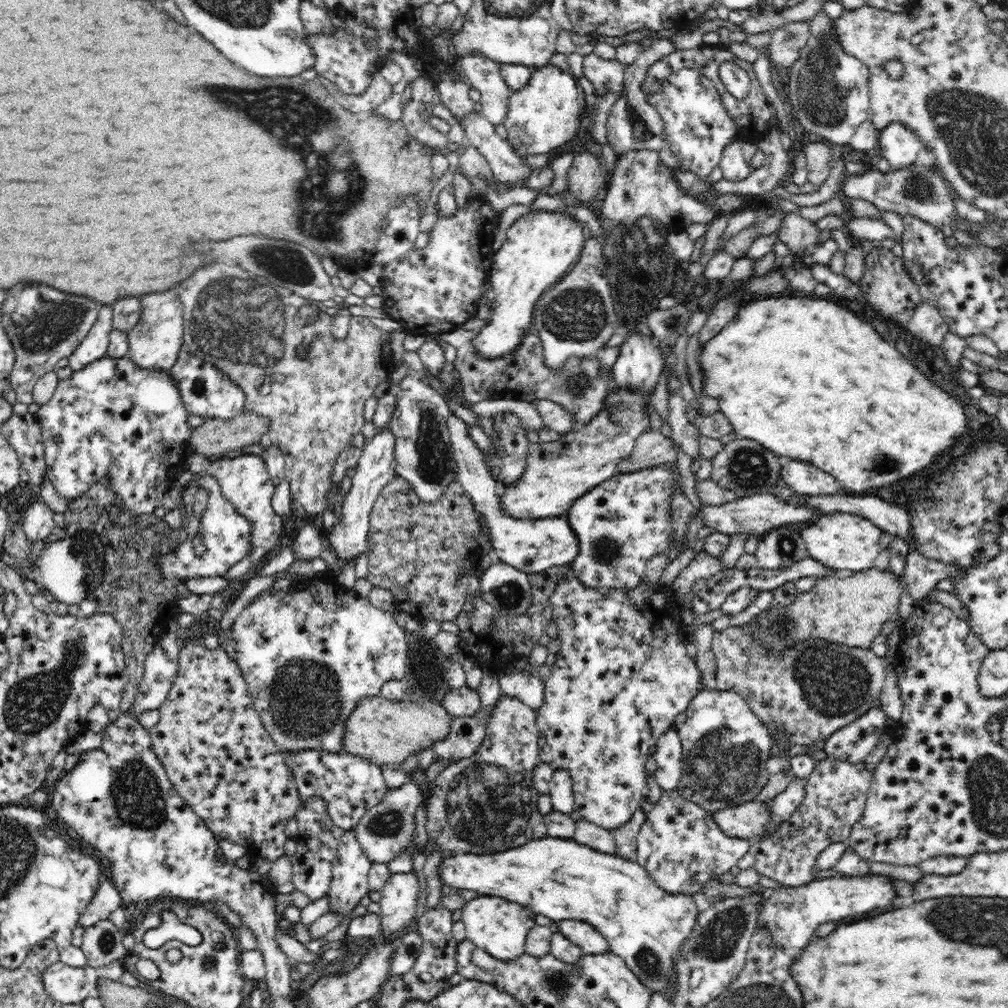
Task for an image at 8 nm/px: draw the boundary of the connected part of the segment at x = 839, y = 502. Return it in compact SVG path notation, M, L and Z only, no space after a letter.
M778 487L772 488L772 493L778 495L780 499L788 499L794 503L808 503L810 507L818 507L821 512L829 513L850 513L860 515L867 520L870 520L876 527L879 527L883 532L889 533L894 537L901 538L906 541L910 550L916 549L916 543L913 537L913 527L911 516L905 510L892 505L876 496L875 493L871 496L866 494L832 494L832 496L800 496L790 489L779 489Z

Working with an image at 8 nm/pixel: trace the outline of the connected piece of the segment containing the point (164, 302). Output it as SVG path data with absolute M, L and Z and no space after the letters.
M174 290L166 294L150 294L140 297L142 316L140 322L132 328L128 335L128 358L140 368L167 371L176 364L183 348L184 311L179 294Z

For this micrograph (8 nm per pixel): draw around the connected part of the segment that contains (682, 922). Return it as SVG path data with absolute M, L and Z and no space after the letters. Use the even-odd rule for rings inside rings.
M547 835L506 852L446 854L438 865L438 879L442 887L447 886L453 889L453 892L474 891L481 896L508 900L528 907L534 914L548 916L556 922L579 920L590 924L609 943L609 952L618 955L650 992L661 994L666 997L668 1003L673 1004L676 960L684 950L684 943L696 929L699 912L692 895L673 894L663 890L650 872L637 862L625 860L615 854L598 852L589 846L578 844L573 839Z

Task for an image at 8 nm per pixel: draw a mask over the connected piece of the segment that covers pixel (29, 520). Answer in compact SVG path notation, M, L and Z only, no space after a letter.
M32 498L24 509L22 532L29 542L46 539L56 528L54 511L42 500Z

